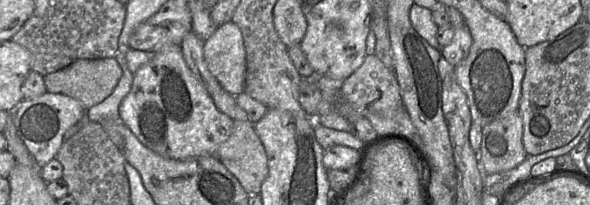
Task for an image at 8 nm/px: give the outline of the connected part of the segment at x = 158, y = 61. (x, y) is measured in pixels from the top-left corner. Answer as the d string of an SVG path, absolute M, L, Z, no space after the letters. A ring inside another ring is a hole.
M181 45L164 46L133 74L131 89L119 106L119 119L144 146L162 157L176 160L216 155L218 148L231 135L234 122L216 108L207 89L188 68Z

